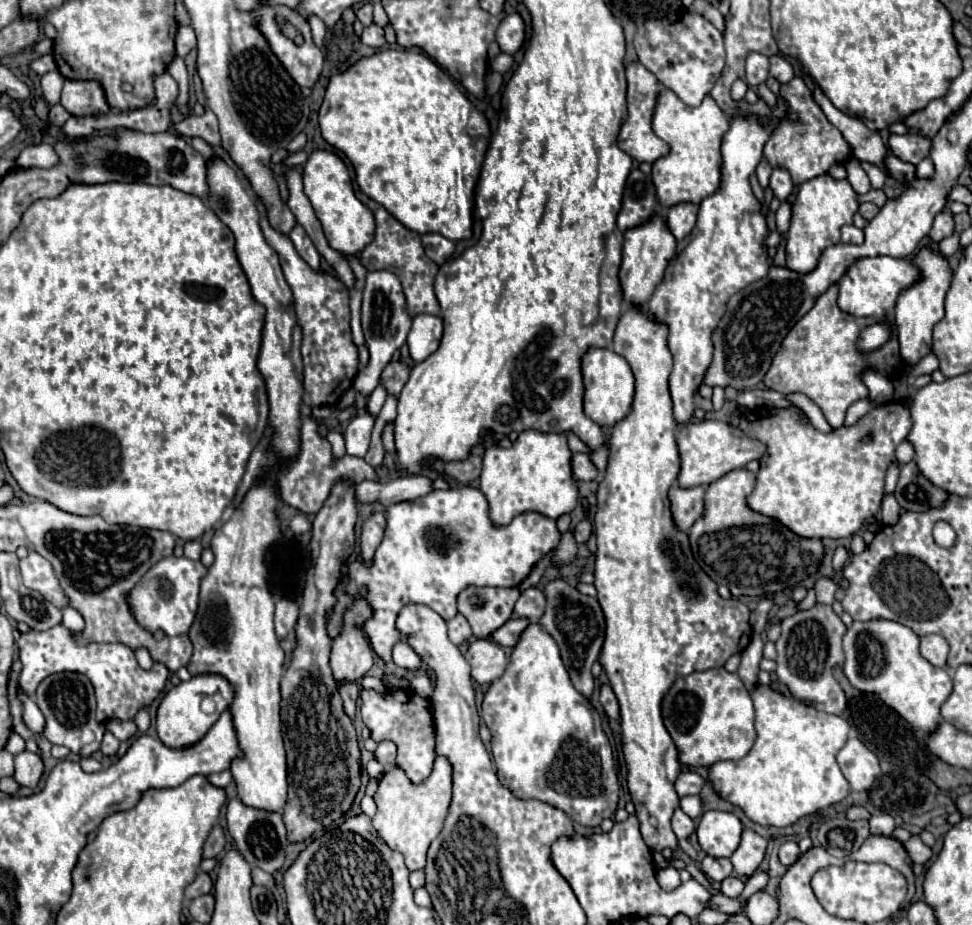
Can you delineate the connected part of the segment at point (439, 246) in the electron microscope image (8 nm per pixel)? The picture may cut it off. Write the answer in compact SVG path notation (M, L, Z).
M429 233L429 235L423 235L421 241L423 241L427 257L431 261L435 261L437 265L443 265L443 261L447 261L453 255L453 251L455 251L455 243L449 241L449 239L445 239L443 235Z

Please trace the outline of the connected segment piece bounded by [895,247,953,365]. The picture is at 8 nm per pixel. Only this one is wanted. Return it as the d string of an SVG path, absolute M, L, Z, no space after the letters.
M923 247L913 263L921 269L921 279L913 287L903 291L895 305L901 357L905 359L907 365L915 365L927 353L931 353L931 345L933 345L931 331L943 319L943 301L945 301L945 293L947 293L947 289L951 285L951 277L953 277L949 261L943 255L935 253L931 247Z

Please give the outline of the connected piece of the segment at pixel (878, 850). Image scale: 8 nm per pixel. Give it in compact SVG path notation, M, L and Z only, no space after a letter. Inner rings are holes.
M869 835L867 841L861 845L859 851L851 853L847 859L853 859L853 861L883 861L887 863L889 867L901 871L909 883L909 893L907 893L907 901L911 903L913 901L913 895L915 895L915 875L913 875L913 869L911 869L911 863L909 863L909 855L903 847L903 843L899 843L897 839L893 837L885 837L885 835Z

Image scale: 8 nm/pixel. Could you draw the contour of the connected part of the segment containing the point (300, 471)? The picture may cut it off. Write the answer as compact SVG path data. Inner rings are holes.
M303 417L303 427L301 427L301 453L295 461L289 463L287 469L283 469L279 473L279 495L285 503L289 503L291 507L311 515L317 513L321 509L321 505L325 503L325 499L329 497L331 487L335 485L337 479L349 479L353 483L361 483L365 479L375 479L375 469L371 465L365 463L365 459L361 457L351 457L345 455L343 459L339 459L333 465L331 459L331 445L327 439L319 437L317 433L317 423L311 417Z

